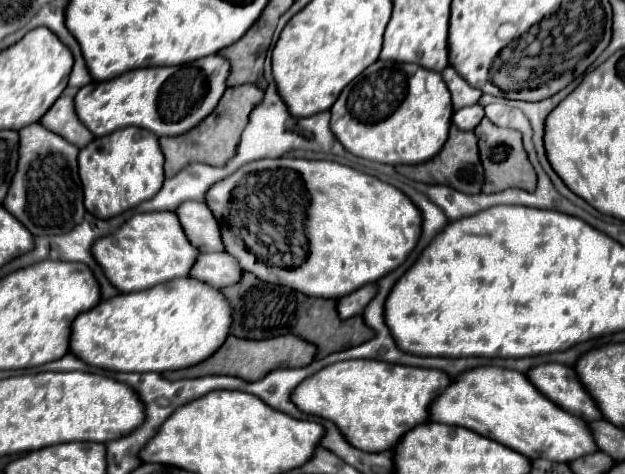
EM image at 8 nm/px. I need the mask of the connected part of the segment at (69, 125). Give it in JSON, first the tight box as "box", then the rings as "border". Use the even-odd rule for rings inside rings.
{"box":[40,96,94,148],"border":[[[60,96],[54,106],[42,116],[40,124],[44,124],[48,130],[60,134],[70,144],[84,148],[94,140],[94,134],[80,122],[80,118],[74,112],[74,100],[68,96]]]}

